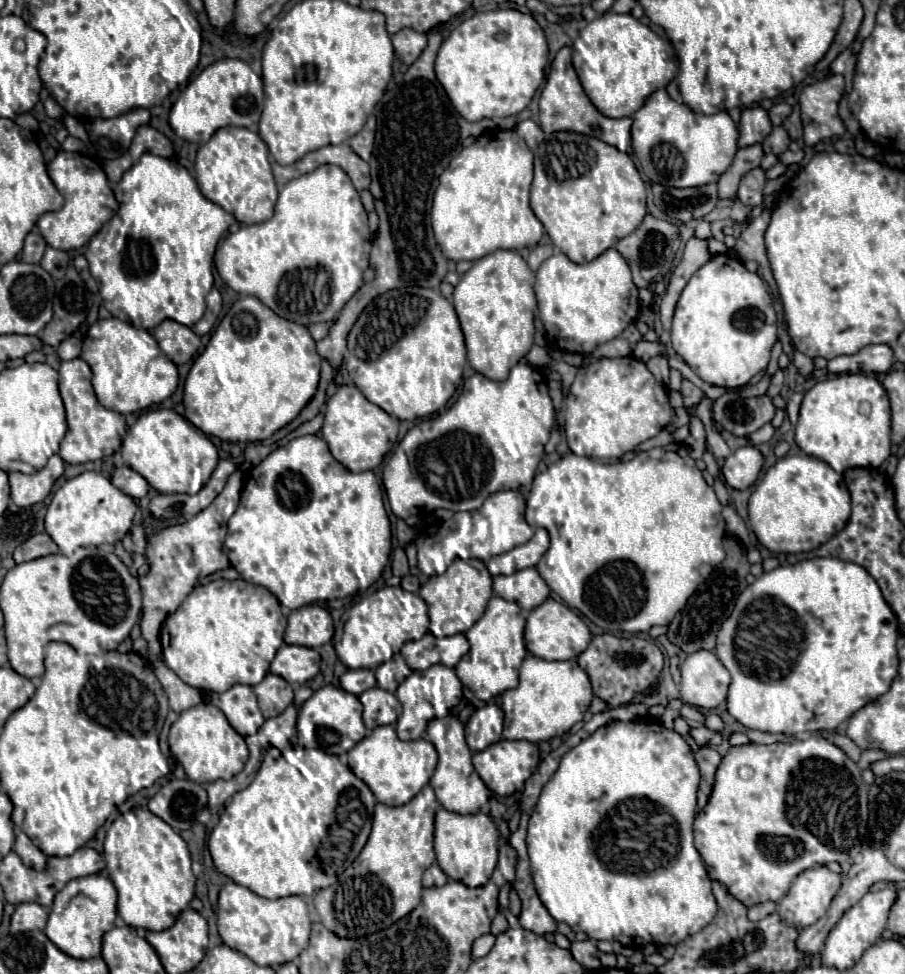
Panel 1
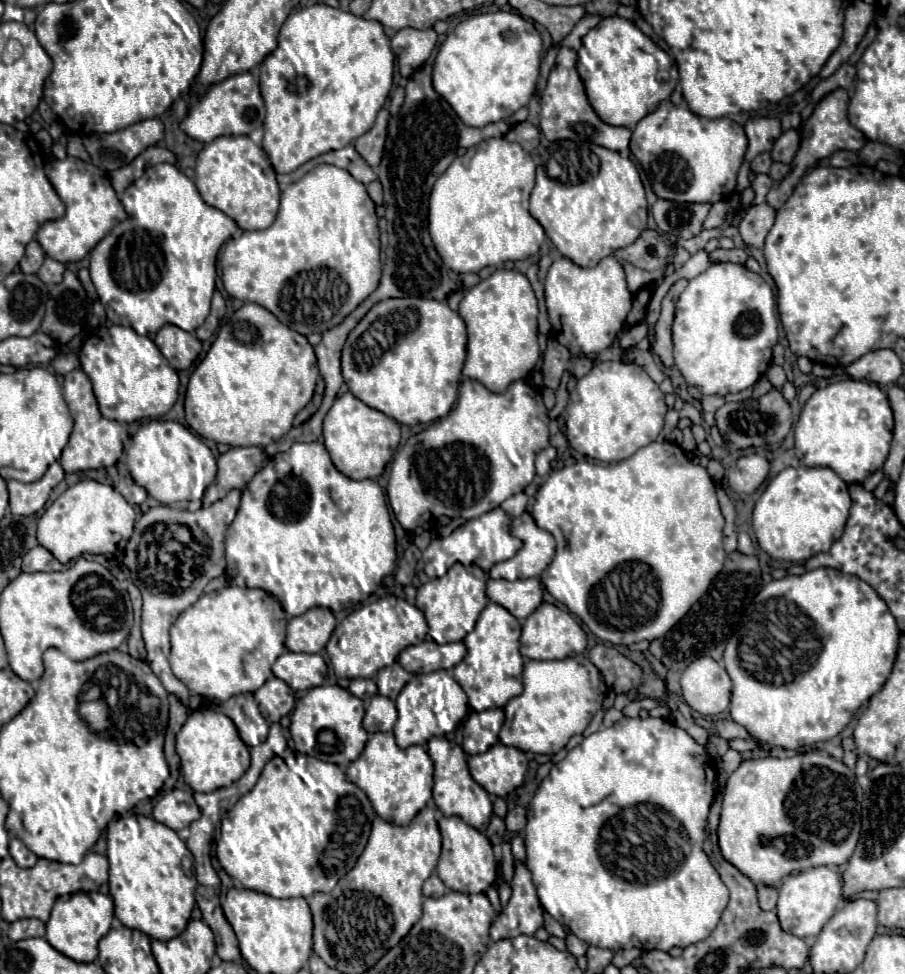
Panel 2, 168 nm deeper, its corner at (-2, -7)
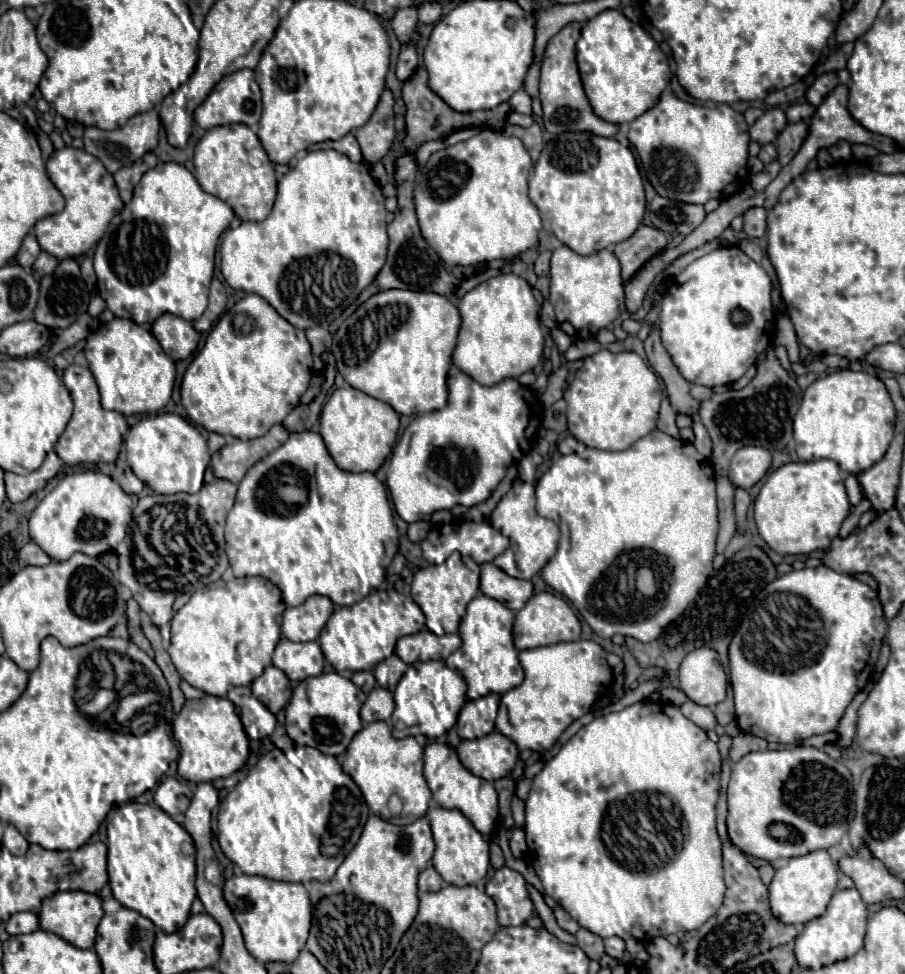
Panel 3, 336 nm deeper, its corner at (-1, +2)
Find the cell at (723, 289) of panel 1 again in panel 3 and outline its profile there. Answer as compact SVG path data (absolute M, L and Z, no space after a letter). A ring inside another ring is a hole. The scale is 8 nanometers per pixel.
M723 246L691 262L667 288L667 294L663 296L661 302L661 314L659 314L661 340L673 364L681 372L681 376L691 384L703 384L709 388L733 384L755 364L755 358L761 350L761 340L769 338L771 326L775 326L775 316L771 324L771 314L773 308L771 308L769 274L747 254L743 254L739 248ZM735 310L745 312L743 322L733 320Z

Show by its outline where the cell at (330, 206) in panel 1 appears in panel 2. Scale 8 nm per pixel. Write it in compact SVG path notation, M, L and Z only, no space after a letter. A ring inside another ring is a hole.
M318 165L300 181L288 185L280 197L276 221L264 231L244 231L240 237L223 244L218 256L226 293L242 301L252 301L268 309L286 327L310 335L336 327L352 313L380 281L380 235L378 217L366 187L348 171L334 165Z

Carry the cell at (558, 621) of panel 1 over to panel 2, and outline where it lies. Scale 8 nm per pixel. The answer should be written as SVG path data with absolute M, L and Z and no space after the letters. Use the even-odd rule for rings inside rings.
M542 603L536 613L532 613L524 627L520 637L520 653L528 659L570 659L586 651L586 633L584 629L574 621L574 617L568 611L558 609L556 605Z

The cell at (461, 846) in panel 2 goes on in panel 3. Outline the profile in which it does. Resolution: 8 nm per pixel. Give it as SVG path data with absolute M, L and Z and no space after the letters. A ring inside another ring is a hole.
M441 806L429 810L427 820L435 840L433 866L441 878L453 886L469 886L483 880L489 870L489 842L473 828L473 824L459 810L447 810Z

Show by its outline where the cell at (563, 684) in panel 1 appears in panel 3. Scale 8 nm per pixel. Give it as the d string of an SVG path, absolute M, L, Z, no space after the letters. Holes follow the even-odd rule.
M593 640L559 642L521 650L519 662L525 670L525 680L521 686L501 696L499 716L495 720L495 728L513 740L519 750L549 750L561 732L573 720L587 714L613 684L613 670L605 660L605 650Z

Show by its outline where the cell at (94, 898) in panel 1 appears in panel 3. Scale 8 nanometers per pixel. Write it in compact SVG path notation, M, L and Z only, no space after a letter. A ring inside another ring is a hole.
M57 892L55 896L49 896L43 900L41 912L39 912L39 928L45 932L53 932L59 938L67 940L69 944L75 944L77 948L93 948L95 944L95 932L97 924L103 918L101 898L97 894L87 892Z

